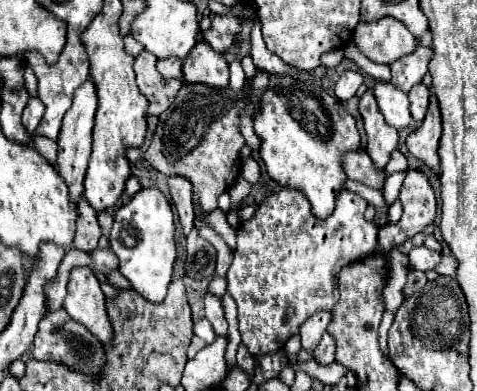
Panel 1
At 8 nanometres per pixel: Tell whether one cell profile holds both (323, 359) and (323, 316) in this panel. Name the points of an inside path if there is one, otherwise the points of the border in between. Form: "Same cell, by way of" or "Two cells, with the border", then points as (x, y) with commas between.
Two cells, with the border (313, 352), (314, 349), (318, 346), (318, 343), (320, 343), (322, 335), (324, 335), (325, 332), (327, 332)

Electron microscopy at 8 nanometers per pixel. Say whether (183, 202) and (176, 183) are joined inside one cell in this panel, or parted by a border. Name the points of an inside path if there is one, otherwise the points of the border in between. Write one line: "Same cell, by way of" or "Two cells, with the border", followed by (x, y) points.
Same cell, by way of (184, 191)

